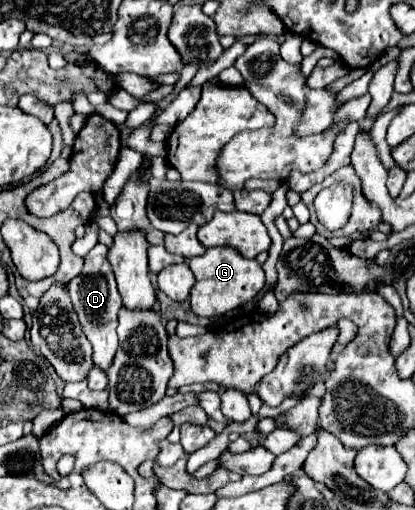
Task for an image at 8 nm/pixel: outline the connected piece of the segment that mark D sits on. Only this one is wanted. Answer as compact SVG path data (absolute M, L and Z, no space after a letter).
M97 244L87 256L85 256L85 266L79 276L75 276L67 284L67 292L71 296L71 304L75 306L75 312L79 316L79 324L83 328L83 334L93 346L93 364L97 368L107 368L111 366L111 360L115 358L115 352L119 348L119 338L117 338L117 314L121 310L121 296L117 292L115 276L111 272L111 264L107 260L109 248L103 244Z

